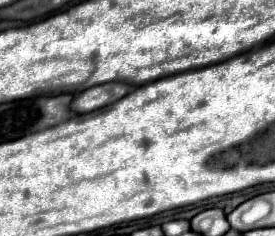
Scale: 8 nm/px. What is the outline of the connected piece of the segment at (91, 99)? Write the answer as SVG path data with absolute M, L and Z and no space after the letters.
M108 82L108 84L92 86L74 98L72 110L78 114L92 112L92 110L104 108L104 106L124 98L124 94L128 94L128 92L130 92L130 84L126 84L126 82Z

